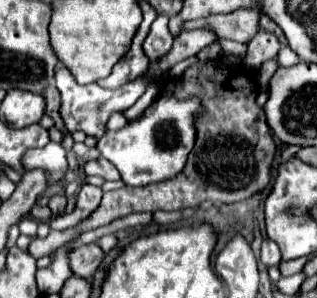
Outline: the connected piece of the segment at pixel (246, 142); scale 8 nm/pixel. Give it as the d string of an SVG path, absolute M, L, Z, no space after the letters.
M222 60L196 62L184 72L184 82L182 88L178 88L178 98L188 98L194 94L200 94L204 114L196 122L196 146L190 152L182 174L178 174L178 178L140 188L124 186L122 190L106 192L102 206L86 222L82 222L82 230L110 224L114 218L128 216L130 212L170 212L200 206L204 200L238 202L266 188L270 182L270 166L274 160L276 144L272 130L266 124L264 110L256 106L256 72L244 68L242 64L224 64Z

